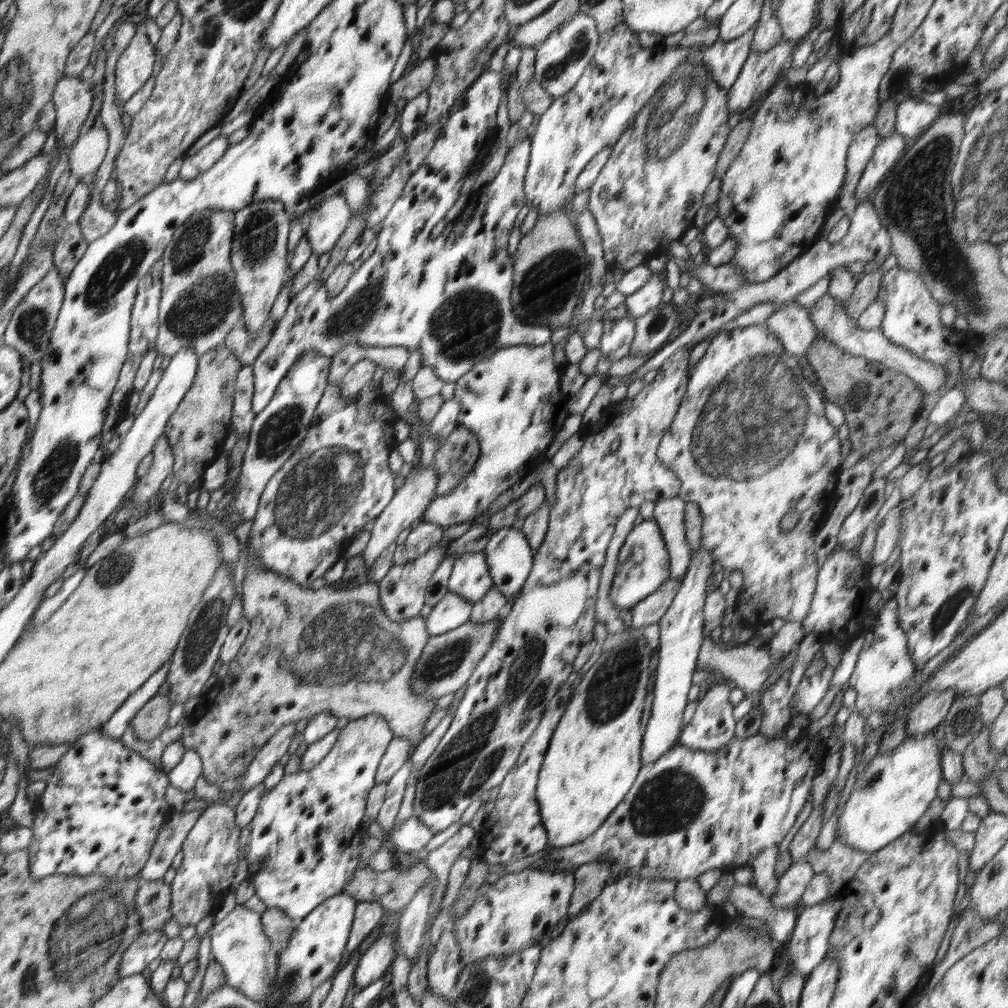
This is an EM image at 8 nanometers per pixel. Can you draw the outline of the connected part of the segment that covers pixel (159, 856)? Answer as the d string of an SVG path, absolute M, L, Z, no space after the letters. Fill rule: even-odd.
M196 807L190 812L173 813L169 816L157 842L153 844L152 854L149 856L144 870L139 872L142 883L163 878L172 864L172 859L181 850L190 830L196 825L200 815L204 813L204 810L200 809L200 807Z

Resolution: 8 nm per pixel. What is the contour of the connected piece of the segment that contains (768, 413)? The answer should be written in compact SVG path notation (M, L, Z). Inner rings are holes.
M764 326L736 327L731 330L719 332L713 337L706 354L694 365L689 376L687 391L673 419L660 441L657 457L681 480L681 487L677 494L684 501L692 501L698 504L703 521L701 526L701 548L710 552L712 560L717 568L726 573L740 572L742 575L742 587L739 589L735 615L731 626L739 630L742 627L752 627L755 630L769 624L774 618L783 618L785 622L802 622L808 612L815 586L819 566L816 563L816 548L814 537L824 524L829 515L828 506L836 501L836 483L842 472L841 442L837 435L836 427L832 426L825 416L825 397L823 393L816 391L808 381L807 376L812 372L806 356L789 356L783 348L782 342L772 334L771 330ZM796 511L800 514L798 523L790 531L781 530L780 520L788 512Z

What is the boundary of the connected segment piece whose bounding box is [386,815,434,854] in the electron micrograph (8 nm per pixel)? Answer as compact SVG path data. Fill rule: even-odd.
M412 815L408 820L404 820L404 824L398 826L394 832L388 834L386 841L389 841L398 852L417 854L432 838L434 838L434 830L426 827Z

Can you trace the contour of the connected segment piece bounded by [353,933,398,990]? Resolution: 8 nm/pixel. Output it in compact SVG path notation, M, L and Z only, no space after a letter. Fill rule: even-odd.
M382 933L359 958L354 971L354 984L362 990L379 978L387 978L390 966L398 953L394 949L395 934Z

